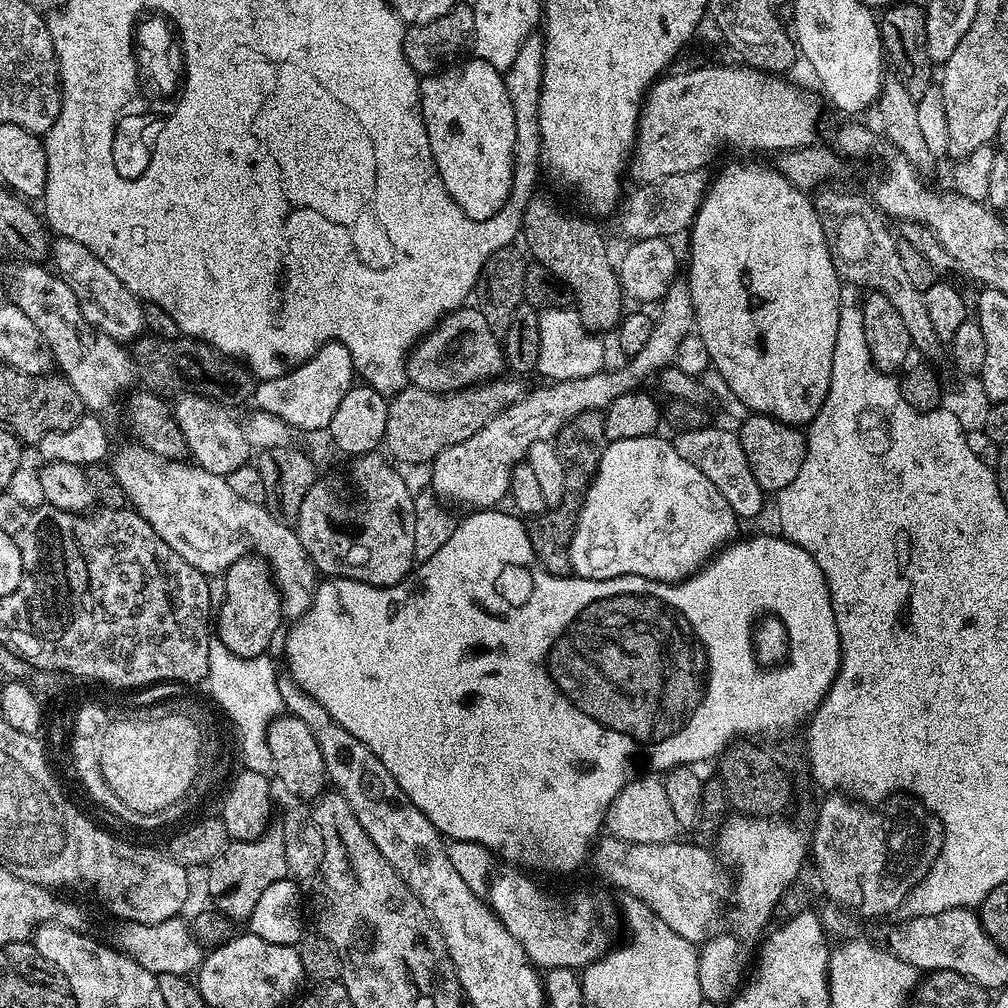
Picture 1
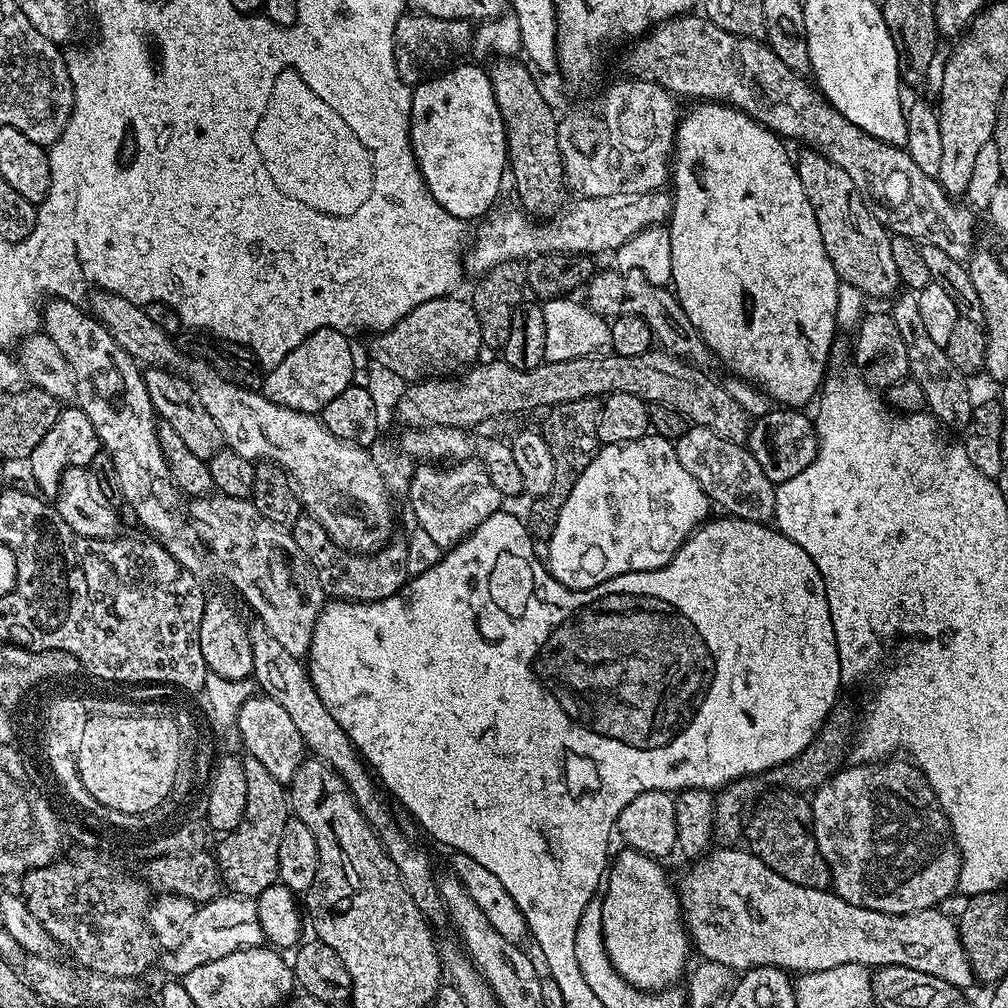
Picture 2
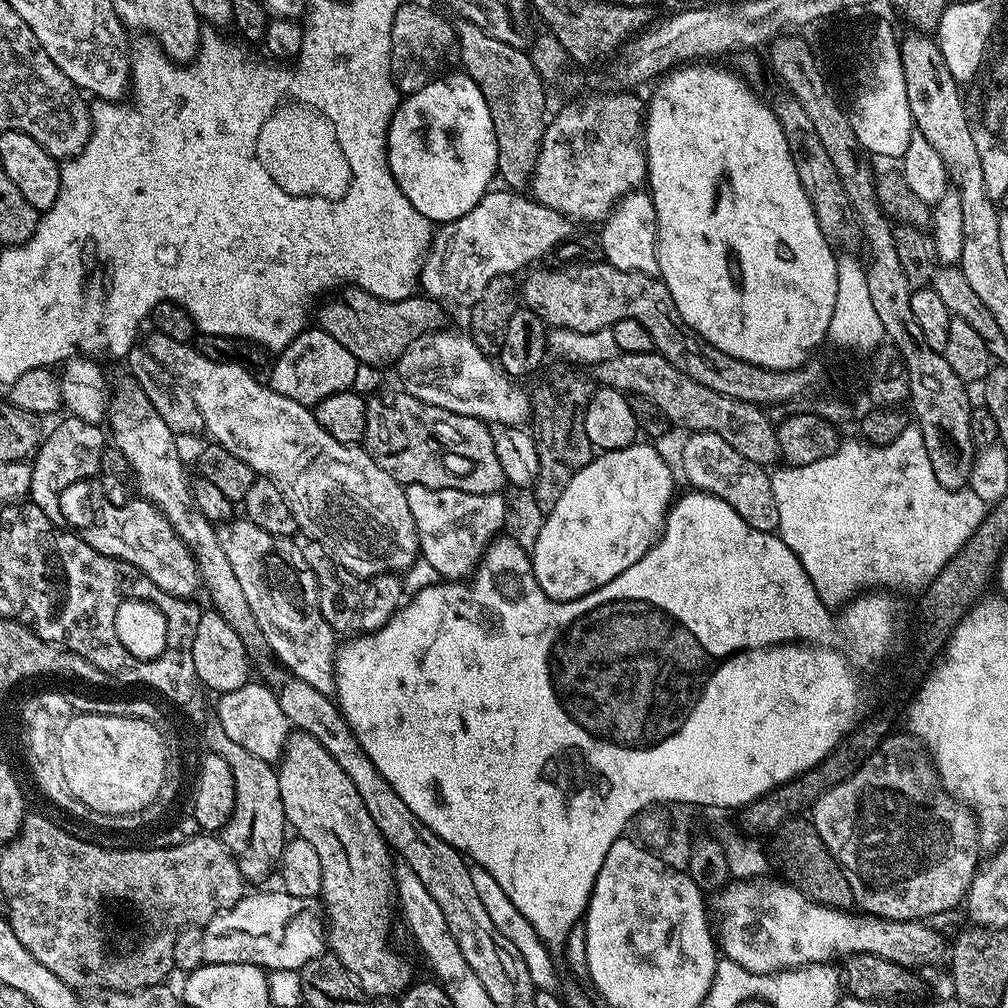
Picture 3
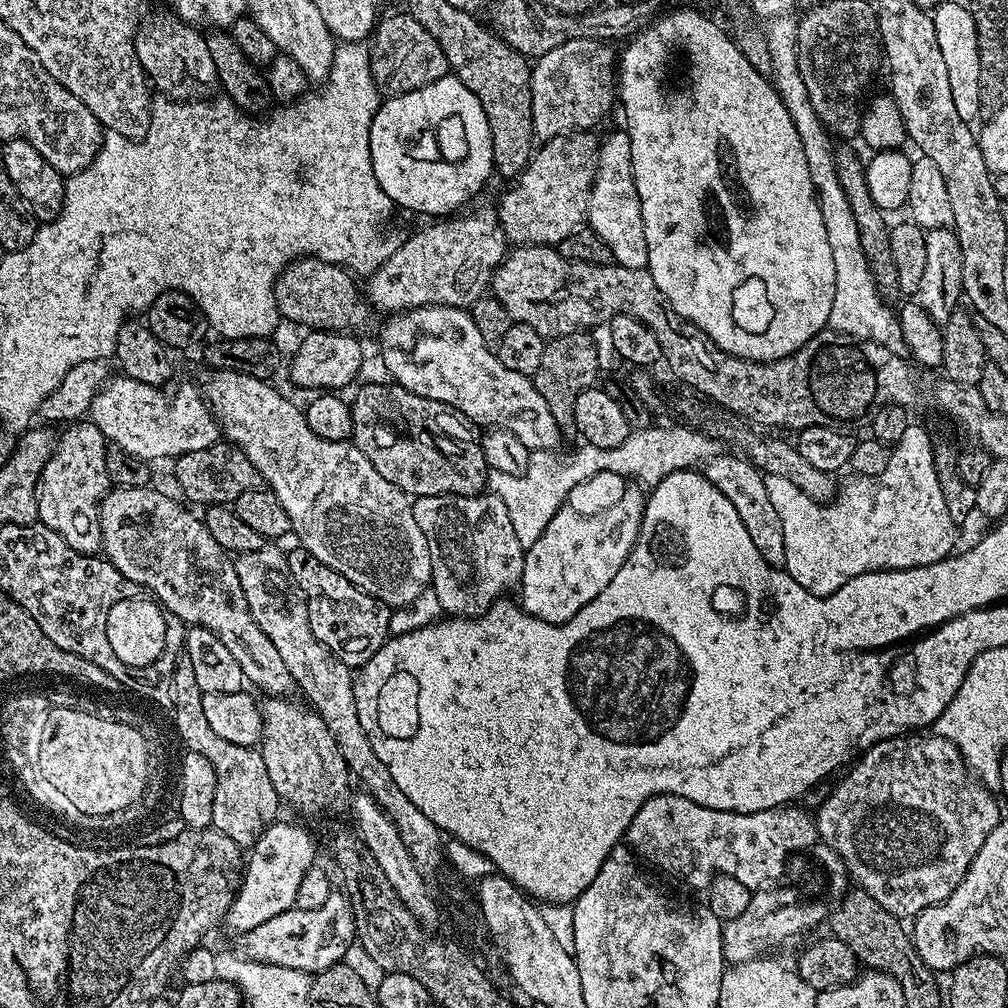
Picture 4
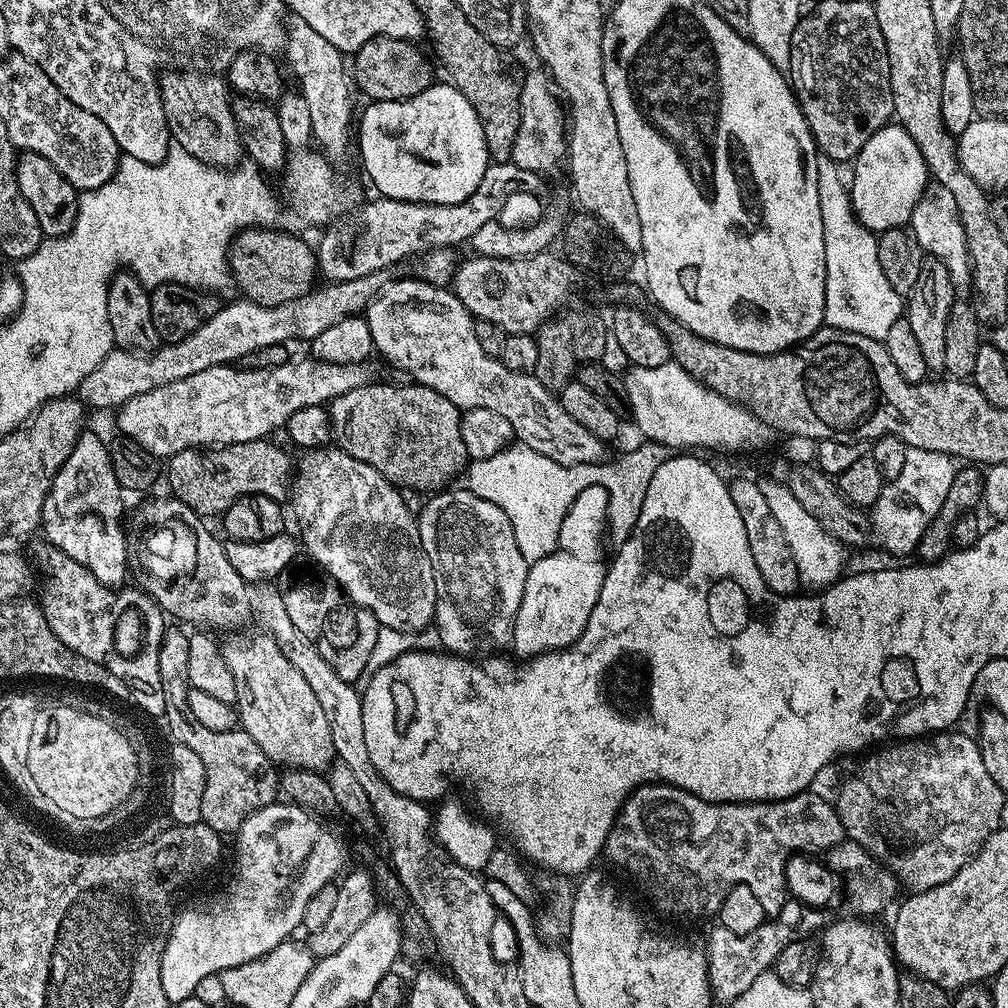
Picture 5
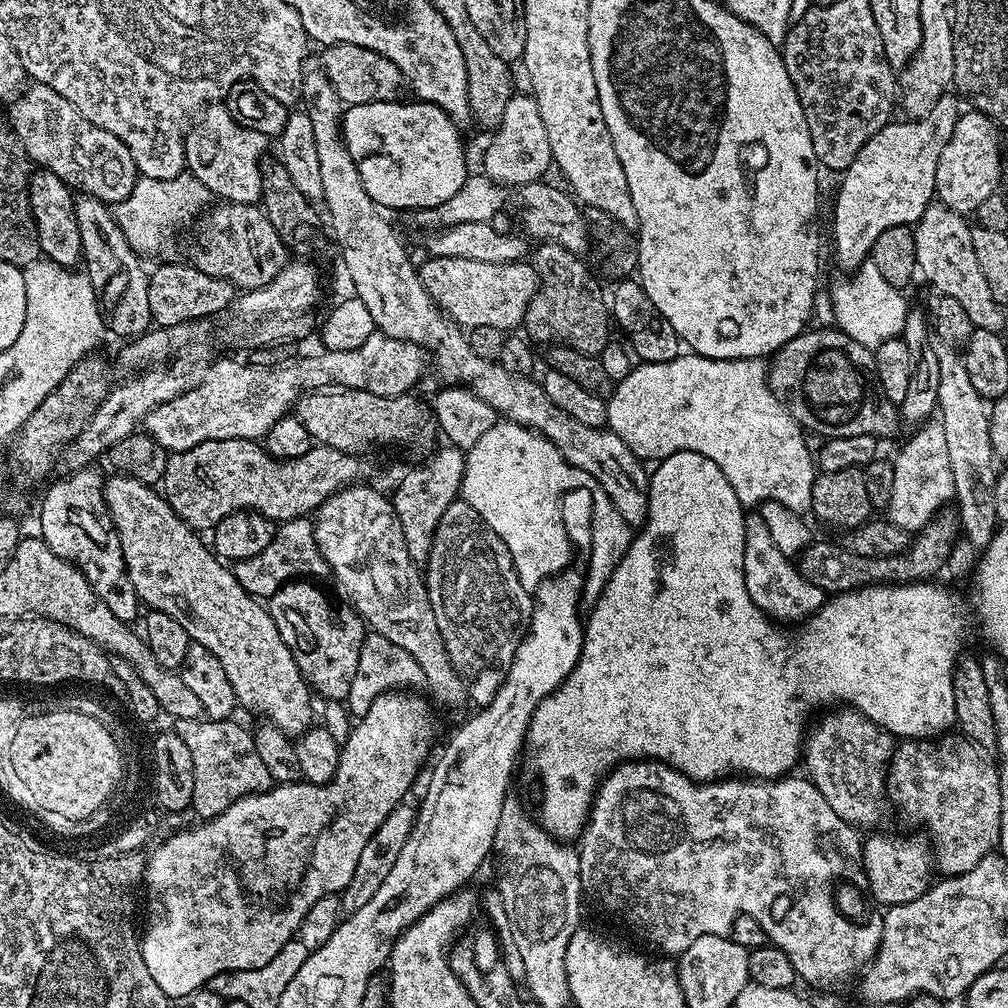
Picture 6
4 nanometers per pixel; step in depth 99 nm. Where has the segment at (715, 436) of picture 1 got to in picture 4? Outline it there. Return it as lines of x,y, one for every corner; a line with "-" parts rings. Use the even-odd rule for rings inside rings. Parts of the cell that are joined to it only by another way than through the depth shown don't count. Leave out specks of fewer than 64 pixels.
725,454
709,460
702,468
704,477
718,490
722,490
726,498
730,498
730,506
738,510
738,518
742,518
742,526
746,526
746,534
750,534
754,546
758,546
758,552
766,558
766,562
773,566
783,565
786,558
783,528
781,518
778,518
778,513
774,510
766,492
765,473
743,455
735,455

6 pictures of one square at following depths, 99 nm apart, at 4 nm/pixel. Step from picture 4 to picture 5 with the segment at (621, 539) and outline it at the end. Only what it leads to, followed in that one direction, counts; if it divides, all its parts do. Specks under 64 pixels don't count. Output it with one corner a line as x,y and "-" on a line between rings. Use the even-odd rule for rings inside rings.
589,490
578,494
578,498
568,508
566,518
562,522
562,530
560,531
560,543
556,549
546,558
531,561
528,565
528,573
526,574
526,590
522,590
522,606
518,606
518,614
514,622
514,630
512,631
511,651
516,651
518,655
524,656
520,658
531,658
541,656
544,652
559,652
561,648
571,648
578,637
582,634
582,630
586,630
586,622
590,622
590,614
594,610
594,606
598,602
598,594
602,590
602,582
606,571
606,556
604,560
604,540
606,544
606,517
608,515
607,499
599,491

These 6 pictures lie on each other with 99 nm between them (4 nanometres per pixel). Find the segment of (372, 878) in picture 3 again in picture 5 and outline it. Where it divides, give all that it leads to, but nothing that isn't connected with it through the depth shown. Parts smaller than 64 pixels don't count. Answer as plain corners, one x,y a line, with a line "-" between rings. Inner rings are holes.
228,634
224,642
219,645
222,658
226,660
226,666
230,666
230,674
234,674
234,690
236,691
235,710
239,727
258,746
262,746
262,754
270,758
273,764
281,769
305,768
311,772
323,773
332,767
336,760
334,742
330,742
330,725
326,722
326,713
322,711
314,690
306,678
297,668
290,663
290,658
278,650
278,642
267,634
260,636
240,636
244,634

